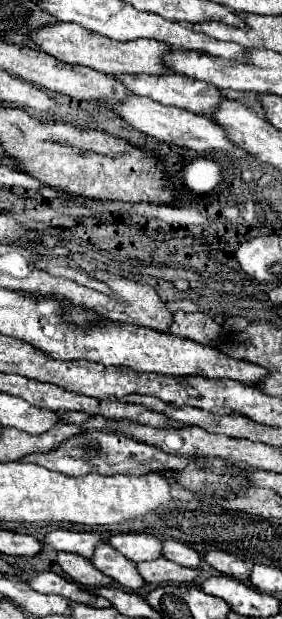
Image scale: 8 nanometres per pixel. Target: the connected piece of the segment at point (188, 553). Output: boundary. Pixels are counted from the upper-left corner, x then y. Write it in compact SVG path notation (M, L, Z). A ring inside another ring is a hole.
M167 540L163 544L163 556L167 560L173 560L173 562L177 562L181 566L189 566L189 568L199 568L199 564L201 564L201 556L195 550L191 550L189 546L185 546L181 542L175 542L175 540Z

